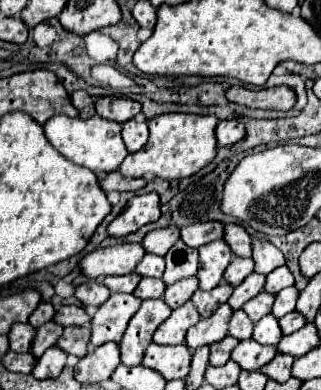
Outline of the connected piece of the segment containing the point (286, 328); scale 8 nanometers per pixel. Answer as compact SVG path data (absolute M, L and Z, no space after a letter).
M291 312L279 320L279 326L281 326L283 334L291 334L291 332L299 330L301 326L305 326L305 322L303 322L303 318L299 318L299 312Z

